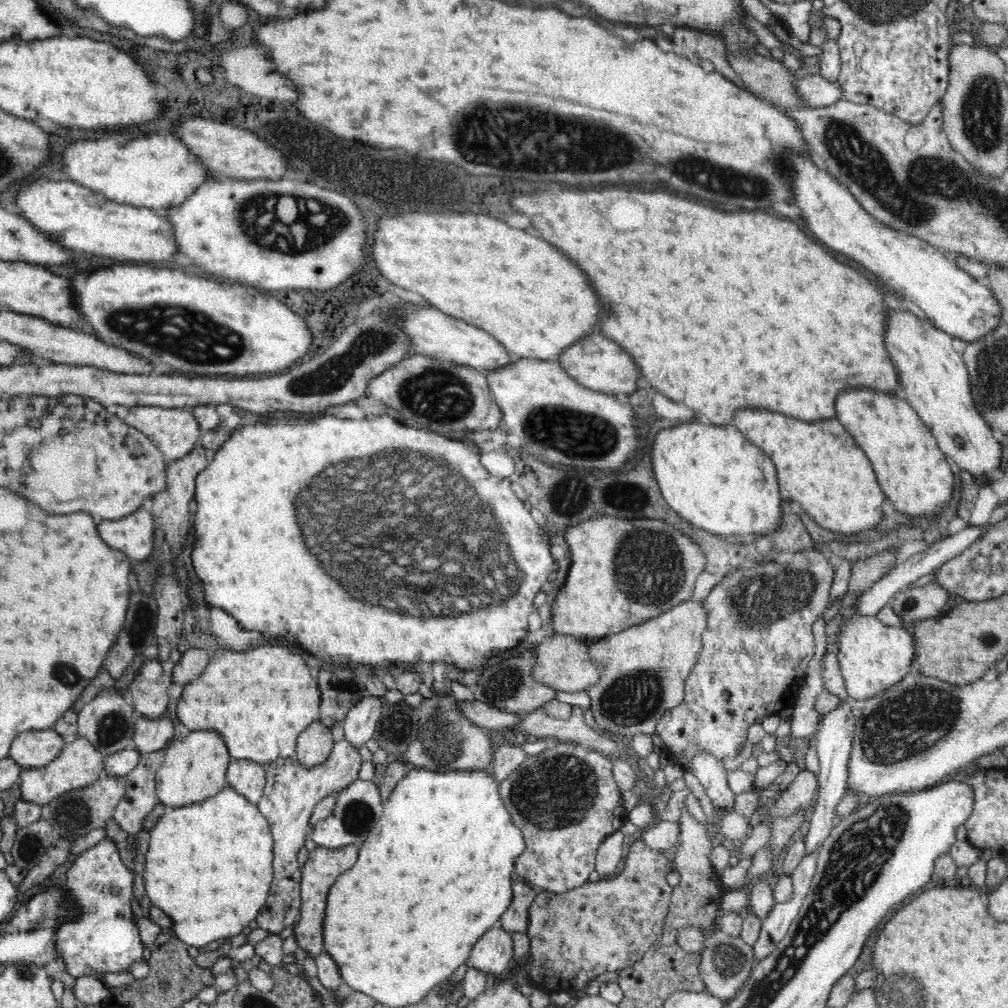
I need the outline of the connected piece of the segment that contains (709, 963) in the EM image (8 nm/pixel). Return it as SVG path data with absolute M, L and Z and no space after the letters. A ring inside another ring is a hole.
M713 922L713 931L708 935L704 948L701 952L701 963L699 964L699 975L705 984L705 992L722 1000L736 998L740 988L746 984L750 978L750 972L755 965L754 949L752 946L744 943L740 937L727 935L723 930L719 930Z

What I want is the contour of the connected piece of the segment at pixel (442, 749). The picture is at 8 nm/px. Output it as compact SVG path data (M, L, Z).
M444 690L433 692L432 698L426 698L419 709L408 706L403 700L394 702L394 704L384 701L382 715L378 718L376 730L373 734L379 748L388 752L391 759L402 758L407 763L408 760L414 760L414 764L418 764L417 768L420 769L436 768L433 771L484 770L488 764L492 764L492 754L494 754L490 731L487 728L480 728L474 724L474 721L466 719L461 714L459 702L456 701L452 692L446 693Z

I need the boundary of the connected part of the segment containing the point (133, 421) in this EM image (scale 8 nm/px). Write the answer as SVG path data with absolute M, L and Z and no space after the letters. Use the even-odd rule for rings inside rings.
M151 406L130 407L124 419L126 424L144 433L163 454L167 462L186 456L199 443L203 433L190 407L162 408Z

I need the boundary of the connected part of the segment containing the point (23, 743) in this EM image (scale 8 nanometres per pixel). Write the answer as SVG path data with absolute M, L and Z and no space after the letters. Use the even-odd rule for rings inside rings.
M54 729L20 732L10 754L22 768L36 768L52 762L65 746L65 740Z

